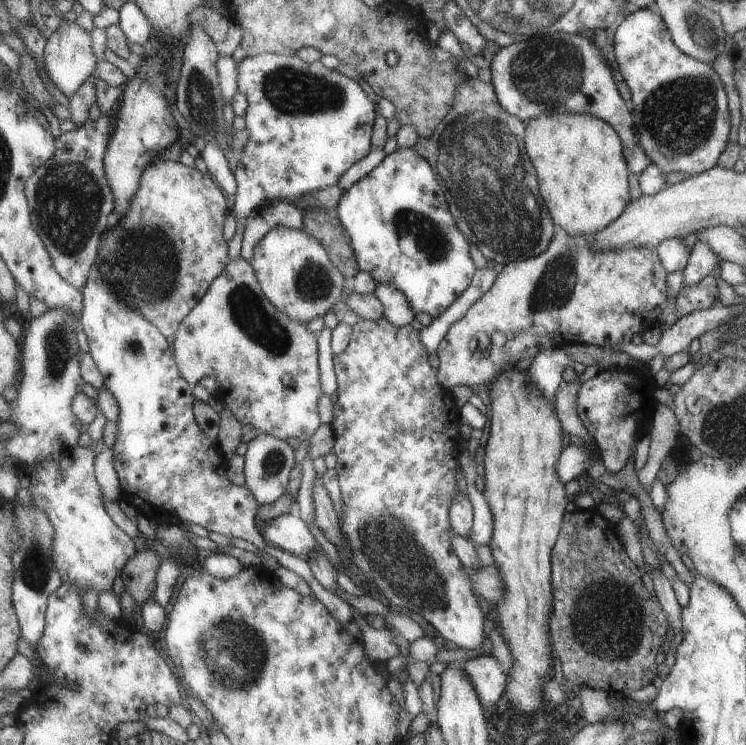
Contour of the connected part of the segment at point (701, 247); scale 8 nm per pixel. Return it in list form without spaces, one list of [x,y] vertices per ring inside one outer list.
[[[695,242],[691,252],[688,255],[687,264],[681,270],[683,274],[683,286],[697,286],[697,282],[701,278],[709,275],[716,264],[721,261],[709,250],[707,244],[703,242]]]

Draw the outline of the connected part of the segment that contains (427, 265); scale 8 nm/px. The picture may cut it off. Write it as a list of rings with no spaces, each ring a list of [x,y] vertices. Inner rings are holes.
[[[396,148],[392,154],[385,156],[371,172],[365,174],[360,180],[357,180],[349,190],[343,191],[335,209],[335,216],[337,217],[337,225],[342,226],[350,237],[349,241],[352,245],[352,252],[356,259],[358,271],[367,272],[376,284],[390,283],[392,286],[395,286],[406,297],[407,303],[410,305],[414,315],[421,312],[428,314],[431,319],[436,318],[470,284],[476,269],[473,268],[473,262],[471,262],[471,256],[469,256],[468,241],[462,235],[462,232],[458,230],[457,224],[450,214],[442,188],[438,186],[438,180],[435,179],[433,167],[421,155],[417,155],[412,148]]]

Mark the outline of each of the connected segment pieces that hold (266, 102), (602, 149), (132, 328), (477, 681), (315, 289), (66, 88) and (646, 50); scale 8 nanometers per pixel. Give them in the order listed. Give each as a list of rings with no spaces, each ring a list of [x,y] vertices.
[[[262,53],[245,57],[236,69],[236,91],[245,96],[247,107],[245,128],[249,131],[247,143],[239,154],[234,180],[236,181],[234,206],[231,213],[236,221],[231,246],[227,254],[231,260],[240,257],[245,218],[249,212],[265,202],[292,201],[304,193],[311,193],[326,186],[335,185],[339,178],[357,161],[363,159],[371,150],[371,126],[375,121],[375,106],[359,88],[356,80],[337,74],[319,61],[307,63],[296,55],[287,57]]]
[[[546,114],[533,118],[533,120],[525,121],[525,138],[527,138],[527,154],[531,154],[531,162],[535,162],[535,177],[539,182],[539,190],[543,190],[543,202],[551,214],[551,219],[556,228],[561,228],[567,235],[593,235],[601,231],[605,226],[618,218],[623,210],[626,209],[629,201],[629,192],[627,192],[627,166],[626,160],[623,160],[622,142],[618,138],[618,134],[609,123],[602,122],[601,119],[594,118],[589,114]]]
[[[101,275],[87,276],[86,281],[80,286],[80,293],[82,296],[82,307],[80,310],[80,328],[84,332],[88,344],[89,351],[95,366],[99,369],[101,376],[103,377],[104,388],[107,389],[116,398],[118,404],[118,417],[116,422],[117,436],[115,443],[110,448],[114,452],[113,467],[118,477],[118,484],[121,490],[122,498],[125,499],[131,507],[133,507],[137,513],[147,518],[152,525],[155,526],[169,526],[180,524],[181,522],[191,522],[191,524],[199,524],[207,530],[207,532],[218,532],[228,538],[243,538],[247,542],[251,542],[257,548],[262,549],[267,542],[263,540],[262,535],[257,534],[255,530],[255,512],[257,512],[257,506],[255,506],[256,498],[251,494],[250,490],[247,490],[244,486],[233,486],[227,476],[225,476],[225,458],[211,446],[211,442],[207,440],[207,435],[203,432],[198,425],[197,420],[194,418],[193,404],[193,386],[186,382],[185,379],[179,374],[178,367],[174,361],[174,355],[167,340],[163,338],[163,334],[153,323],[149,322],[143,315],[124,305],[110,289],[110,286],[104,281]]]
[[[491,654],[479,655],[461,663],[483,706],[491,706],[504,692],[508,678],[499,665]]]
[[[279,226],[268,231],[253,246],[248,262],[267,301],[295,323],[306,325],[317,316],[324,316],[340,296],[344,277],[333,266],[321,244],[302,229]]]
[[[71,15],[61,16],[62,22],[51,32],[46,46],[45,68],[52,84],[69,98],[85,81],[95,74],[98,60],[91,51],[89,31],[83,30]]]
[[[649,7],[630,11],[617,26],[613,37],[618,72],[629,87],[635,110],[634,126],[639,126],[638,134],[643,134],[642,150],[647,150],[650,163],[655,164],[663,174],[682,172],[693,176],[712,168],[726,149],[727,132],[730,132],[730,112],[727,112],[728,101],[722,80],[706,63],[682,54],[671,41],[670,32],[661,16]]]

